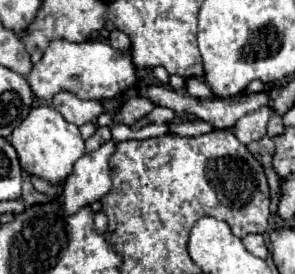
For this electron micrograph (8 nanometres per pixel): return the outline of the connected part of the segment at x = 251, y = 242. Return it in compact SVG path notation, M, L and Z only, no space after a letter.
M248 234L242 238L242 244L246 246L246 250L258 258L268 258L268 248L266 248L266 242L262 238L262 234Z

